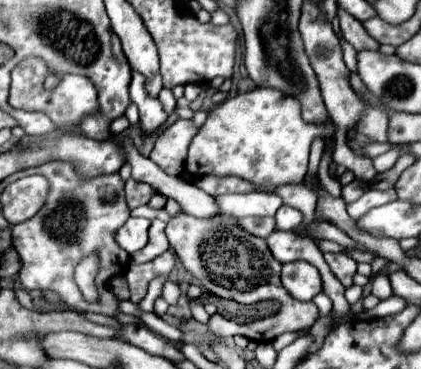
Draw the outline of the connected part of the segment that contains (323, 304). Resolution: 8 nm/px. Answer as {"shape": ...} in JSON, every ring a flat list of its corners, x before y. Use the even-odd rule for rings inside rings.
{"shape":[[320,291,312,301,318,305,318,309,320,309,320,317,324,317,324,315,330,313,330,309,332,309,332,301,330,301,330,297,328,297,324,291]]}

